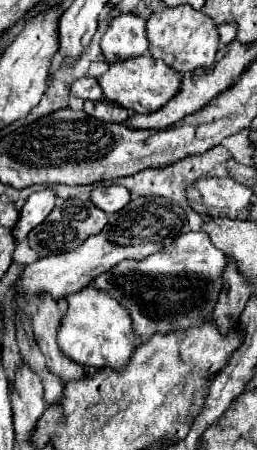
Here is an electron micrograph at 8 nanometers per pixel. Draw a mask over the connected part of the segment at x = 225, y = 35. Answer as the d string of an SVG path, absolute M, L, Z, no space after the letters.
M223 23L223 25L219 25L217 29L219 29L219 37L221 37L221 43L223 43L223 45L231 43L231 41L235 39L235 35L237 35L237 33L235 33L235 23L229 23L229 25Z

